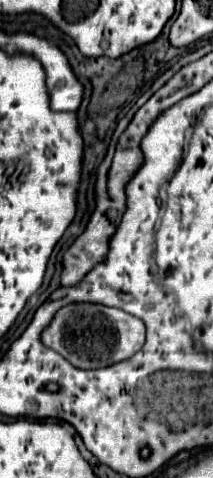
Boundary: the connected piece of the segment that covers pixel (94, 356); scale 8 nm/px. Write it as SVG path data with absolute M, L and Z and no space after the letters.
M70 303L58 309L50 321L50 325L42 331L42 343L56 353L60 353L66 361L72 361L74 367L108 367L112 363L124 361L132 357L144 345L144 323L130 313L120 309L112 309L96 303Z

